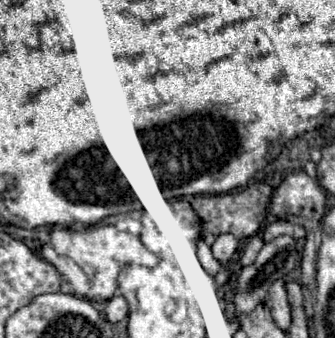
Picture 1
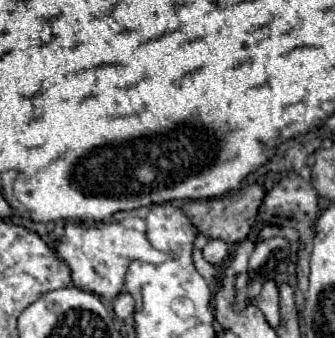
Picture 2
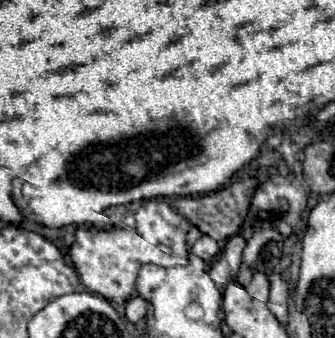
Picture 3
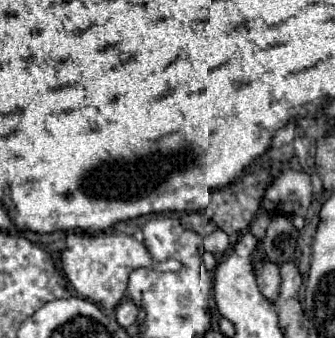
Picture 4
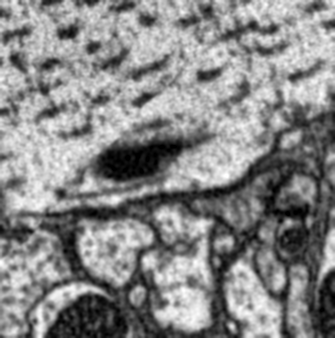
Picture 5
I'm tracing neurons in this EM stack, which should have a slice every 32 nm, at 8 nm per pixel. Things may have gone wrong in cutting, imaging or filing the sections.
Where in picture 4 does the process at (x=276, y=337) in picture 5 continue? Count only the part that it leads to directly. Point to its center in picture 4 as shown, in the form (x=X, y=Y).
(x=258, y=336)

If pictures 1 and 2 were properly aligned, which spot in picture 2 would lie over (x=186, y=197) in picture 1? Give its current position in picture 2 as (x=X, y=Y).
(x=177, y=201)

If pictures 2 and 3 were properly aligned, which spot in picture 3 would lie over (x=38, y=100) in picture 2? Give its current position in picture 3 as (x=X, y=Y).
(x=28, y=95)

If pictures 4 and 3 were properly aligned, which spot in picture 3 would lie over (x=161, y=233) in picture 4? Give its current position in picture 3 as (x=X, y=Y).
(x=152, y=218)

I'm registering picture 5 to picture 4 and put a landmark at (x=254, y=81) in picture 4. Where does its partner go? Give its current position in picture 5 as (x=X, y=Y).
(x=261, y=83)

